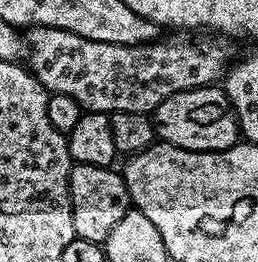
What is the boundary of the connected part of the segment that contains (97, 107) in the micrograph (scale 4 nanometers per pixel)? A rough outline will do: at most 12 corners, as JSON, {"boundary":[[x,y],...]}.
{"boundary":[[26,33],[26,65],[81,110],[151,114],[217,84],[227,40]]}

